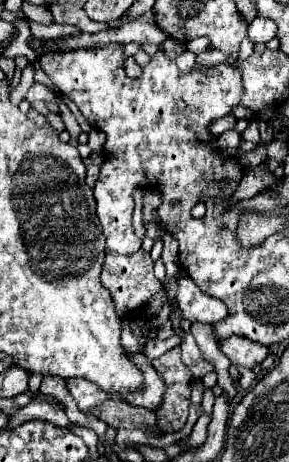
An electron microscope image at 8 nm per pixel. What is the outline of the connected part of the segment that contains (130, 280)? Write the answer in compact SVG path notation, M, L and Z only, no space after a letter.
M137 252L137 254L131 254L131 256L107 254L105 266L103 266L103 272L101 272L101 282L103 282L105 288L109 288L119 316L123 316L125 312L141 312L143 306L149 302L149 298L163 288L161 282L153 274L151 256L145 254L145 252Z

